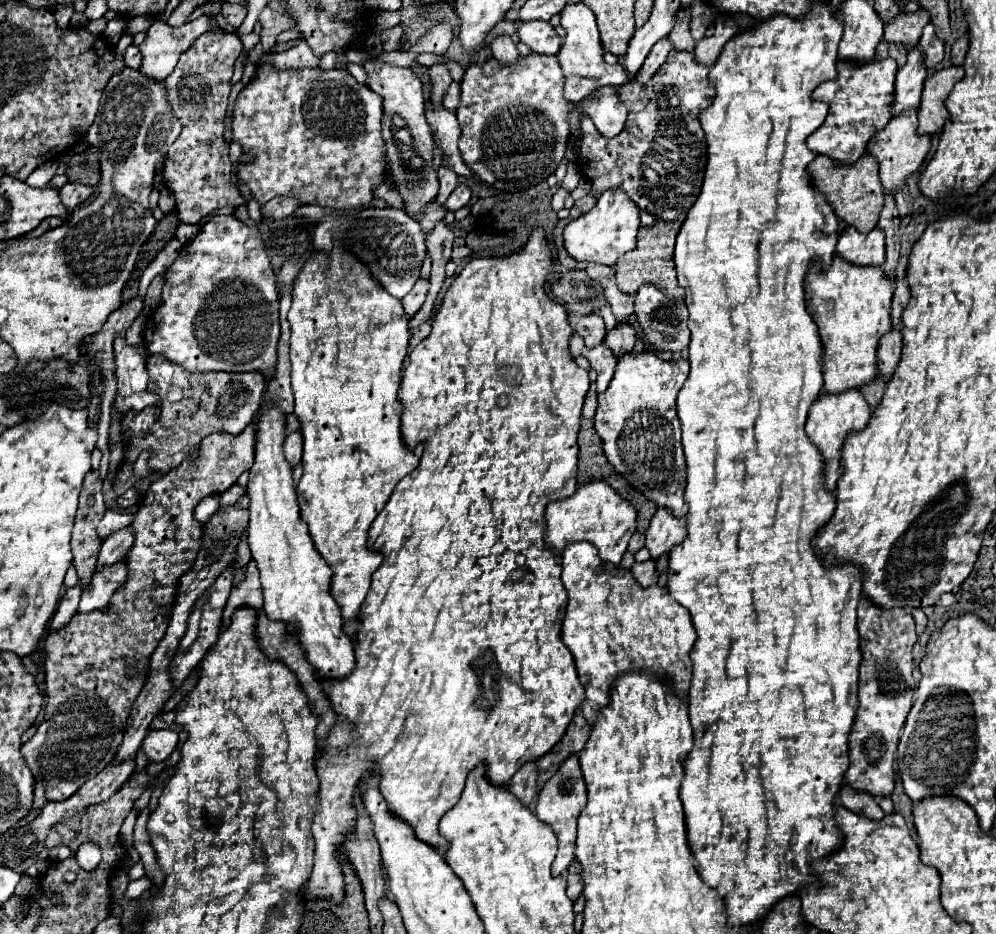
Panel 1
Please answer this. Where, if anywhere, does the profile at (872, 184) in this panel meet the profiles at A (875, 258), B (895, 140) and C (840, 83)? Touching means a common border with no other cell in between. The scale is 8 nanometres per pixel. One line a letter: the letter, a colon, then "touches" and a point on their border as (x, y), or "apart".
A: touches (860, 231)
B: touches (878, 171)
C: touches (841, 162)

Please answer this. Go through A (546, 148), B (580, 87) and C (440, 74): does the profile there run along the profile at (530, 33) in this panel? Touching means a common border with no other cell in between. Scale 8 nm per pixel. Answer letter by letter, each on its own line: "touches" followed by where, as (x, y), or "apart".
A: touches (544, 54)
B: touches (560, 46)
C: apart

